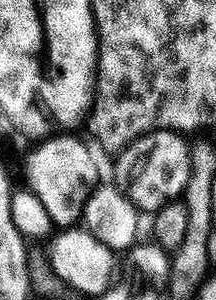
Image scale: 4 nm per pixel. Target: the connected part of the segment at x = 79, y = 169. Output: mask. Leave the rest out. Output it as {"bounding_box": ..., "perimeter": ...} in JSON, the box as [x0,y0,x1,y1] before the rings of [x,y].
{"bounding_box":[26,134,88,226],"perimeter":[[[51,134],[39,139],[38,144],[26,156],[26,180],[29,191],[40,200],[40,206],[48,212],[48,218],[54,226],[70,226],[82,215],[82,205],[88,195],[88,185],[86,186],[86,152],[82,149],[80,141],[74,134]]]}

